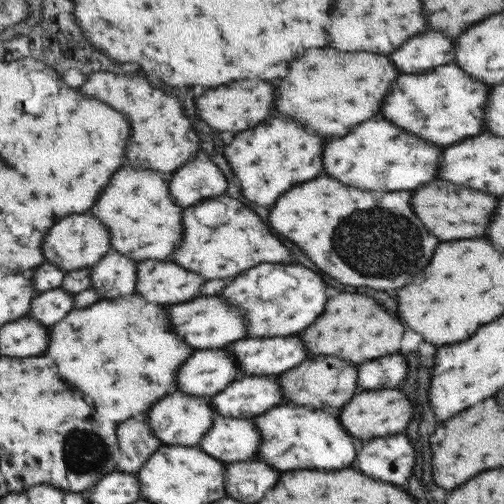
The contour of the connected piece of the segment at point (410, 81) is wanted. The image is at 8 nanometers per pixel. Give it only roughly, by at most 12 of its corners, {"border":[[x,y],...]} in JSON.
{"border":[[400,74],[382,116],[438,146],[482,134],[488,83]]}

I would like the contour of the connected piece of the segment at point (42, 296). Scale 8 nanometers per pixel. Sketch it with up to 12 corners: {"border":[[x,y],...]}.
{"border":[[62,287],[32,298],[27,316],[50,327],[73,309]]}

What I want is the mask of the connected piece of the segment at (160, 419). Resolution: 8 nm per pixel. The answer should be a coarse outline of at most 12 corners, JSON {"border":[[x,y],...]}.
{"border":[[170,393],[144,418],[168,445],[198,446],[214,425],[209,396]]}

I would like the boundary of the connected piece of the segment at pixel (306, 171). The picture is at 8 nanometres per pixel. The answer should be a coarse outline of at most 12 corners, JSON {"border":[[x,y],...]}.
{"border":[[290,118],[224,154],[250,204],[316,178],[326,138]]}

